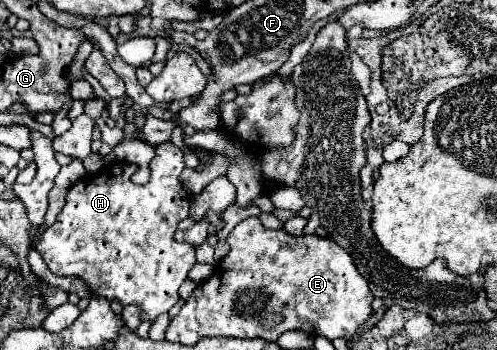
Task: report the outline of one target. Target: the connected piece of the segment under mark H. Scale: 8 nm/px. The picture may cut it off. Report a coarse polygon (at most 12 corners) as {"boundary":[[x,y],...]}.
{"boundary":[[184,152],[78,180],[36,250],[154,322],[196,264]]}

